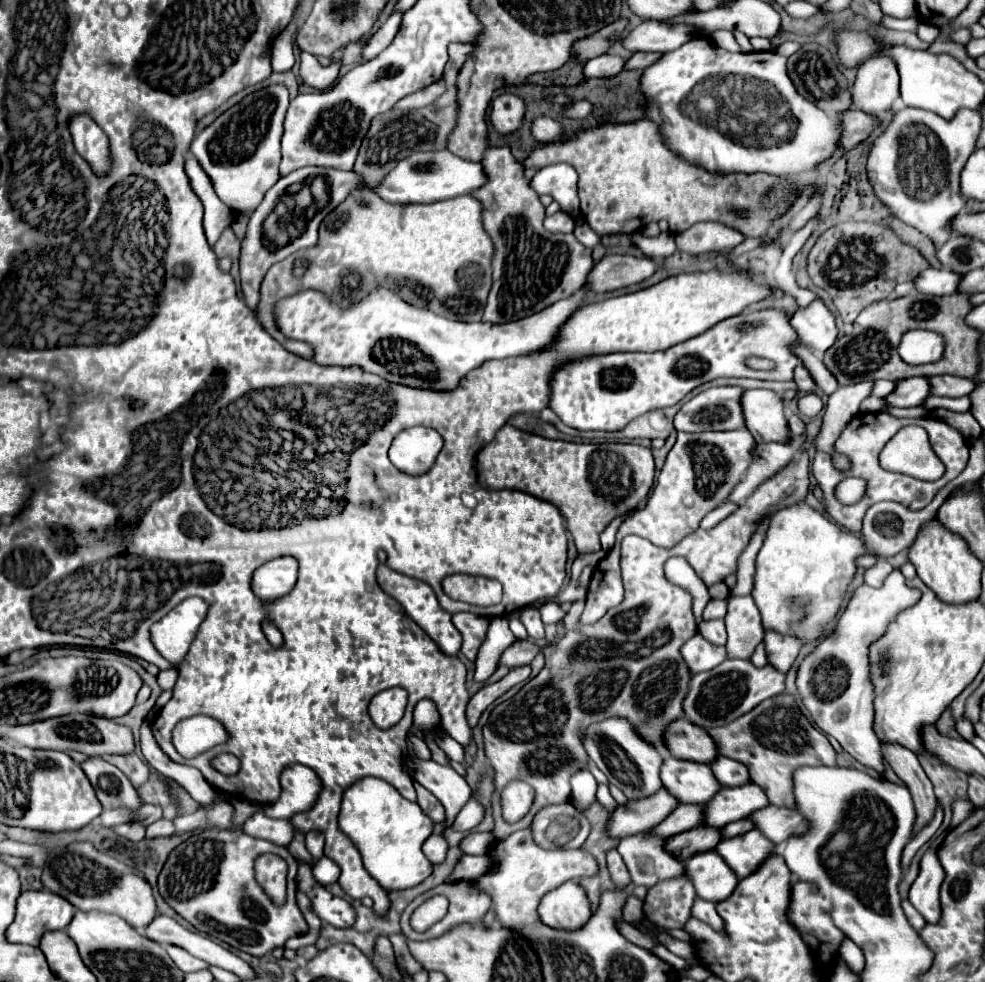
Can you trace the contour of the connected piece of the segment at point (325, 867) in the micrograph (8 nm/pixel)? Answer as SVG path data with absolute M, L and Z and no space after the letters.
M323 856L321 860L317 860L313 864L313 876L323 886L337 882L339 880L339 874L341 874L341 868L331 858L327 858L327 856Z

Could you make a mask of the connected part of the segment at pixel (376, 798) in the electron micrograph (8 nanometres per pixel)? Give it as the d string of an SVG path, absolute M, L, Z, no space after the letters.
M361 778L343 794L339 828L351 838L363 856L365 870L387 890L399 892L421 884L433 872L421 846L433 832L431 818L415 802L407 802L381 778Z

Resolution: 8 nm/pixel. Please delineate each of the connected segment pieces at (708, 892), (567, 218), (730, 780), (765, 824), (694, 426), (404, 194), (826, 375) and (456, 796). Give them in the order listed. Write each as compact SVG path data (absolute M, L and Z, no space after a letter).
M701 852L693 856L685 864L685 870L695 884L697 896L711 902L729 898L739 882L737 874L725 864L725 860L721 860L721 856L717 856L717 852Z
M559 210L553 216L545 218L545 228L553 234L563 234L563 232L573 232L575 228L575 218L563 210Z
M719 756L713 764L711 764L715 776L719 778L719 782L727 788L731 786L741 786L749 782L749 770L745 768L745 764L737 762L737 760L729 760L725 756Z
M767 806L751 814L751 818L757 830L761 830L775 844L783 844L793 834L803 836L809 830L809 824L805 824L805 818L801 818L797 810L789 810L789 808Z
M709 388L681 406L675 416L675 430L743 430L745 416L741 412L743 388Z
M447 150L445 152L413 152L411 156L401 160L393 172L387 174L383 186L375 192L387 202L429 204L429 202L471 194L475 192L475 188L481 188L485 184L487 184L487 174L483 170L483 164L461 160Z
M797 344L797 348L793 348L797 352L797 356L803 360L805 368L811 372L811 376L815 378L817 382L817 388L821 388L825 394L833 394L839 384L837 384L837 378L833 378L833 374L825 368L825 364L807 348L807 346L801 346Z
M407 756L407 768L415 782L425 786L447 810L445 828L453 826L457 812L471 798L471 788L451 766L441 766L433 760L417 760L415 756Z

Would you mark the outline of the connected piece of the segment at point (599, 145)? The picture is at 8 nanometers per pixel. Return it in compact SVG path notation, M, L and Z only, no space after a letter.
M649 118L631 124L603 124L579 132L567 142L543 144L535 148L523 164L531 168L553 162L567 162L577 170L581 214L601 236L643 230L649 222L659 222L661 218L667 220L669 230L677 234L701 220L713 220L739 230L743 236L763 236L769 230L769 220L777 216L777 200L763 202L761 196L765 196L781 176L777 178L763 172L713 174L673 152L665 144L659 126Z

